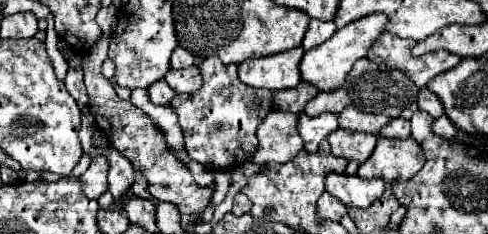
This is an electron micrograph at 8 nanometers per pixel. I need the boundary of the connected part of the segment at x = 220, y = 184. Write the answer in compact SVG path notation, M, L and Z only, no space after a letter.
M229 168L217 172L217 176L215 176L215 196L211 198L213 206L217 206L219 202L225 200L227 190L229 190L229 186L231 186L231 176L233 176L233 172L231 172Z

